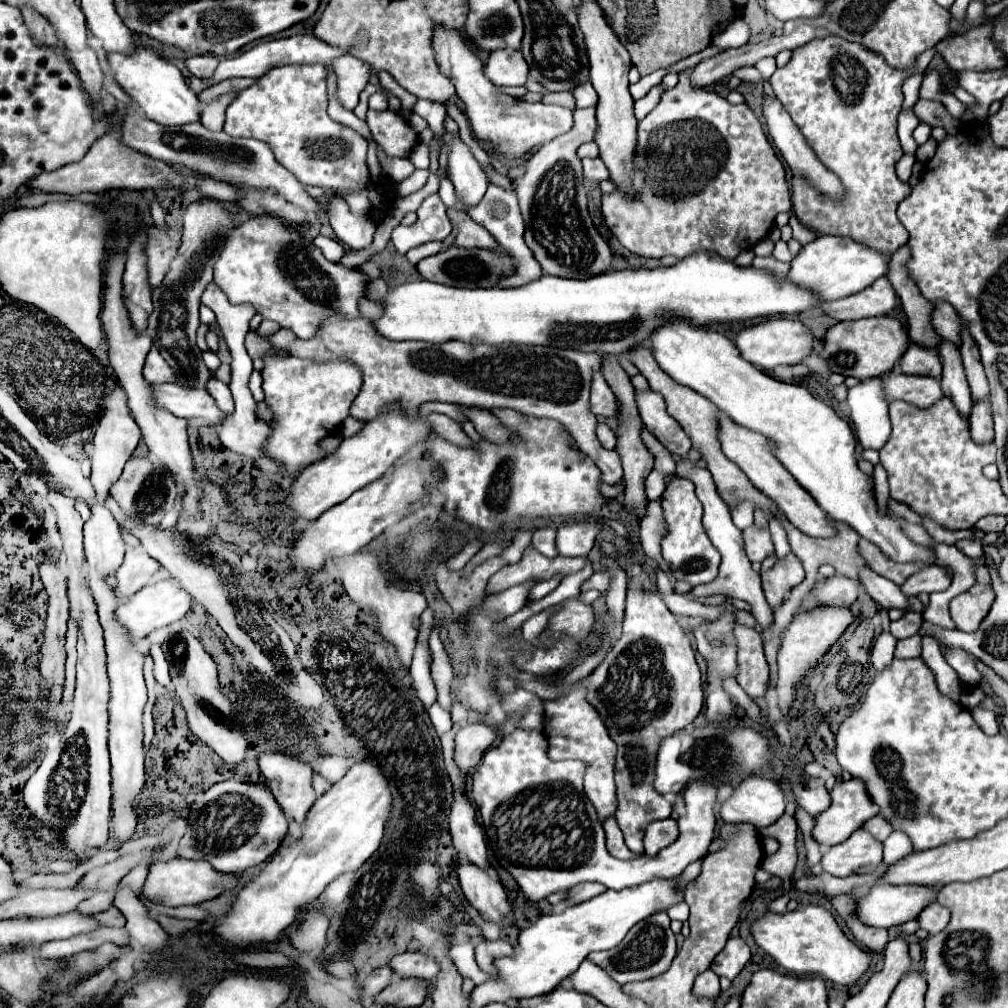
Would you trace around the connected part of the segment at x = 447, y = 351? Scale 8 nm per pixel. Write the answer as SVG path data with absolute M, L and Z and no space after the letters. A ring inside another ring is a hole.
M330 316L326 318L316 336L312 340L302 340L298 338L292 330L280 330L272 336L266 336L268 344L276 350L286 350L292 356L298 358L308 358L308 360L332 360L336 356L346 356L352 362L356 362L364 374L362 388L350 408L350 416L362 422L370 422L380 416L382 408L398 404L404 410L416 410L418 404L428 402L428 400L438 400L438 402L452 402L452 404L464 404L464 406L478 406L478 408L514 408L518 412L524 412L528 416L536 418L552 418L560 420L566 430L574 436L578 448L588 454L594 464L600 468L600 479L607 484L619 483L623 479L622 460L616 450L606 450L602 444L596 440L596 418L590 412L590 382L592 374L600 370L598 354L586 354L586 352L576 352L576 350L566 350L566 348L548 348L548 346L526 346L526 344L464 344L464 342L448 342L448 344L436 344L428 348L418 348L416 342L392 342L386 340L384 336L376 334L372 328L372 322L364 318L354 318L354 320L344 320L340 316Z

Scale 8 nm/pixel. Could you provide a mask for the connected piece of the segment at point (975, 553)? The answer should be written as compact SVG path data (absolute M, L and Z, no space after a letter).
M958 540L956 544L954 544L960 552L964 552L966 556L970 556L970 558L980 558L980 556L984 556L984 550L982 550L982 544L980 542L974 542L974 540Z

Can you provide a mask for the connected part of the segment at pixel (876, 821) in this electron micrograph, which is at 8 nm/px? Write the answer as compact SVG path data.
M874 816L874 818L866 820L860 828L862 828L862 830L866 830L866 832L870 832L878 842L886 840L886 838L890 836L890 832L892 832L892 830L888 828L888 822L886 822L886 820L882 820L880 816Z

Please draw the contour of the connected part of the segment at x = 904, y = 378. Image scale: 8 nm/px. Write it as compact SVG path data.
M890 374L884 382L884 388L886 400L904 400L918 408L928 408L944 396L940 380L932 376Z

